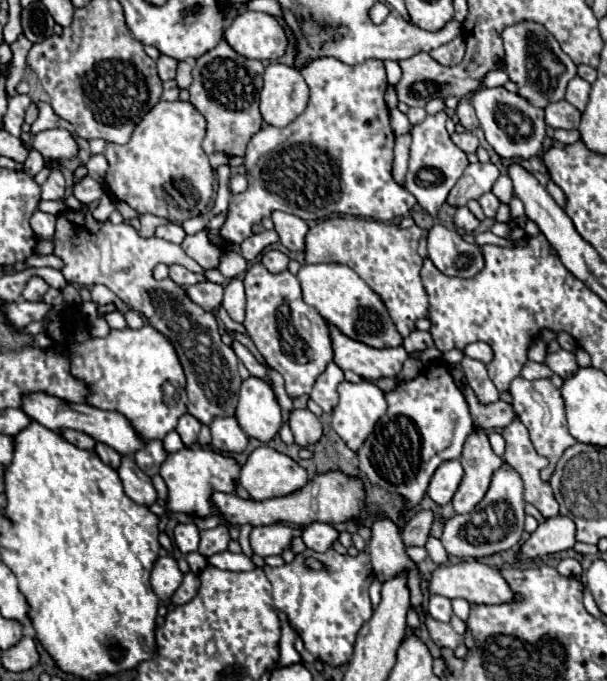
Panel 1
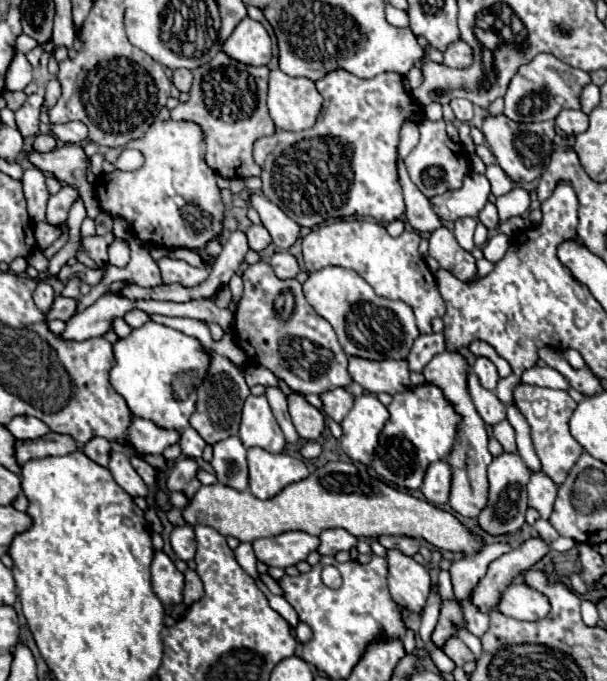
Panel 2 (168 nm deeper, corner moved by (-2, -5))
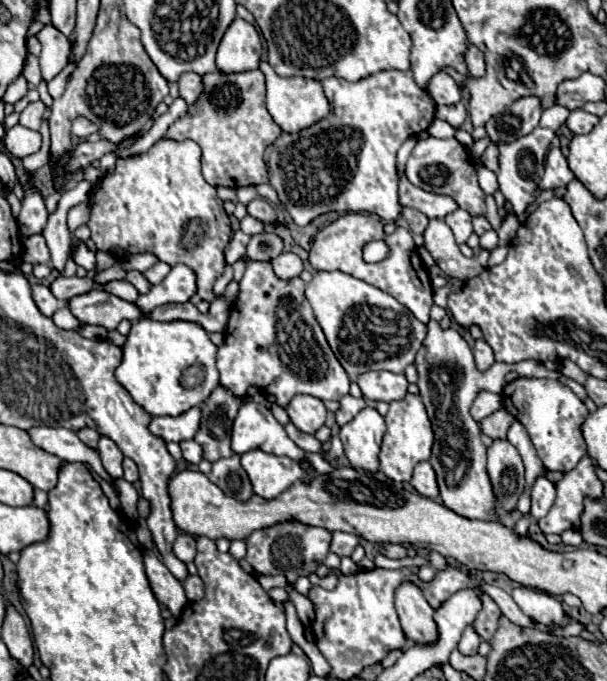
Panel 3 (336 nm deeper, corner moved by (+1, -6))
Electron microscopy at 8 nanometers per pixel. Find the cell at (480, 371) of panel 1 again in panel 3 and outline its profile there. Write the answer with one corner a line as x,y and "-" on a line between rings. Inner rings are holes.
477,340
477,342
475,342
473,354
475,354
475,364
477,364
477,368
479,368
481,372
485,372
485,370
495,362
495,360
493,360
493,350
491,350
491,346
489,346
485,340

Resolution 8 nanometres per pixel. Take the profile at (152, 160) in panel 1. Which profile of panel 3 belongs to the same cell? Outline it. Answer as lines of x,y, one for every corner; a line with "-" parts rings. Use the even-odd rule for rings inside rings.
167,136
157,140
143,154
135,154
129,158
117,156
115,176
113,172
103,176
99,188
95,188
93,192
91,218
87,222
87,226
91,228
91,240
95,242
97,250
105,250
117,256
151,252
169,266
181,262
193,268
197,274
197,294
191,298
193,304
197,304
199,300
211,302
215,298
213,282
225,270
223,248
231,238
231,222
227,212
223,210
223,200
217,196
215,188
203,180
199,158
201,158
201,148
193,140
179,142

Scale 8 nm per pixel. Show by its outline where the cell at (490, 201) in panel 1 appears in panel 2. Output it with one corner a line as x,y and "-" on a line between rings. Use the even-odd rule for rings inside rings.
486,203
484,209
478,213
478,221
484,223
488,231
496,231
498,229
498,211
496,211
496,205

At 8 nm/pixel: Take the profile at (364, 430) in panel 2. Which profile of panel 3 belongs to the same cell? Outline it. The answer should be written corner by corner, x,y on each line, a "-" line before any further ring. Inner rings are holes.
363,408
351,422
341,426
341,442
345,456
353,468
377,472
379,446
385,434
385,420
375,408

